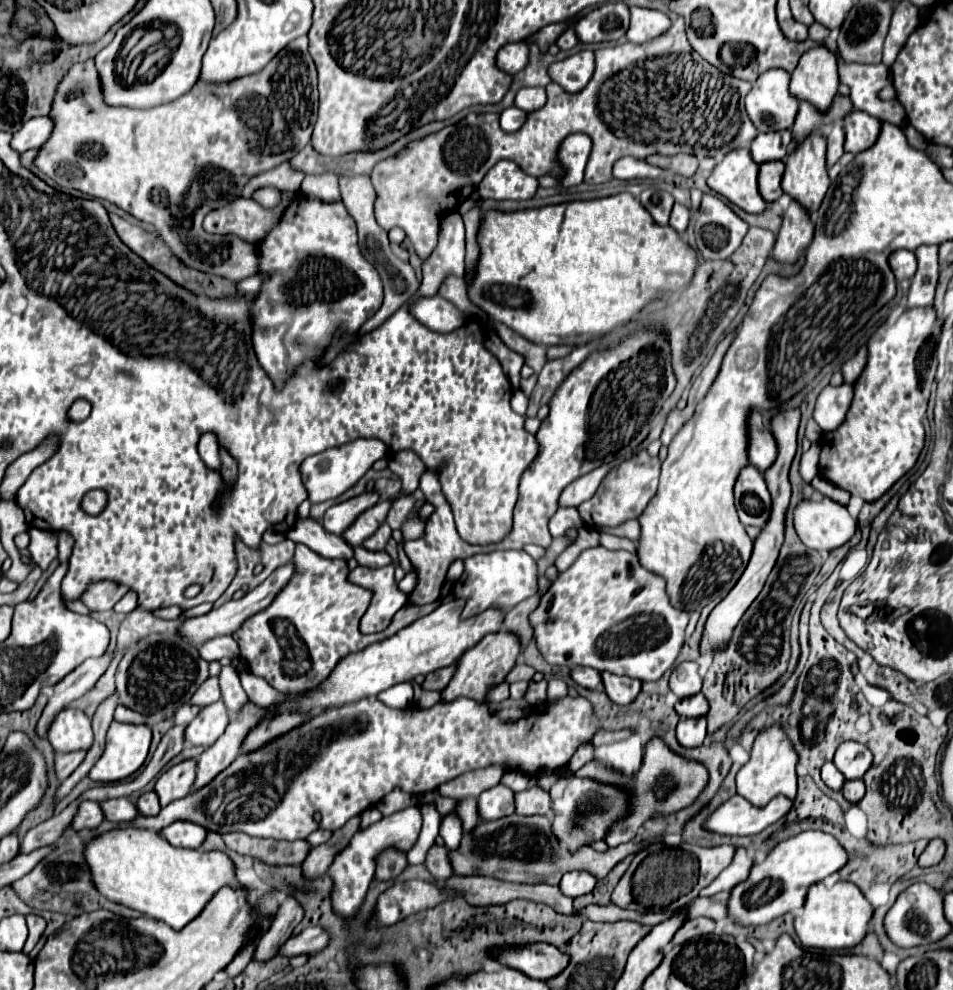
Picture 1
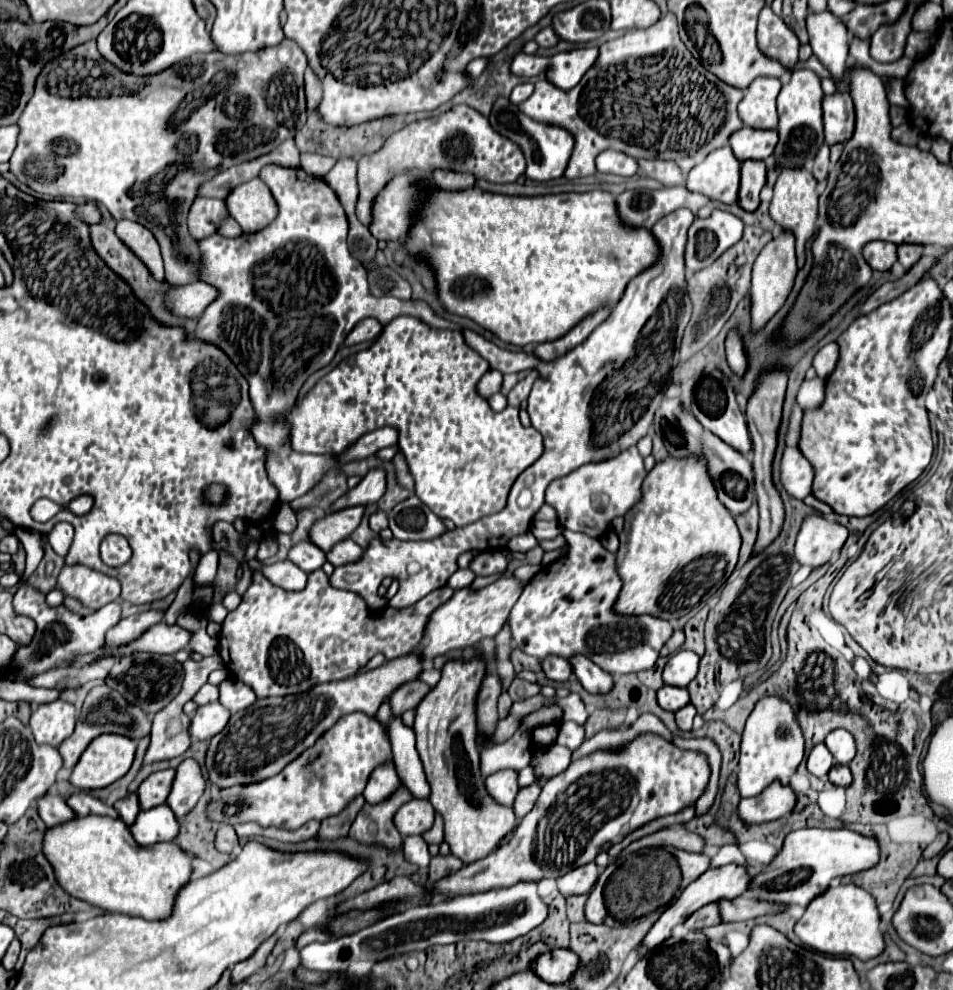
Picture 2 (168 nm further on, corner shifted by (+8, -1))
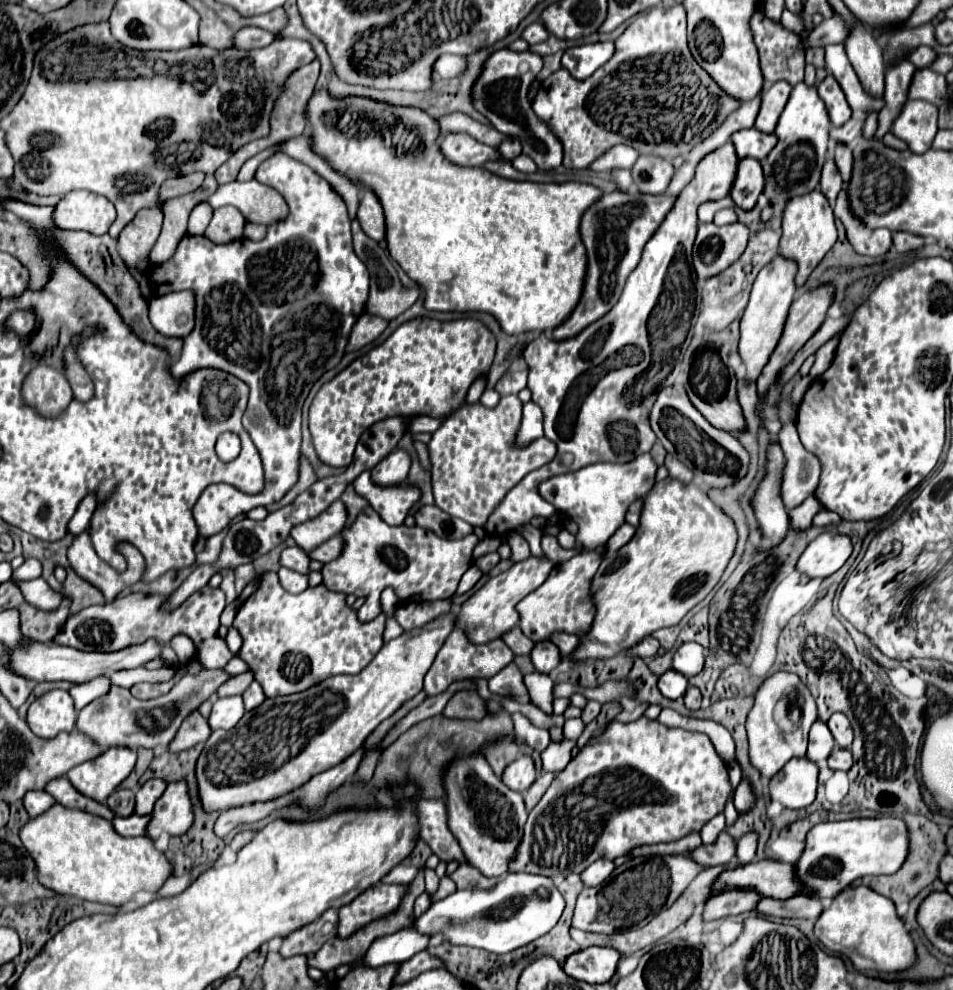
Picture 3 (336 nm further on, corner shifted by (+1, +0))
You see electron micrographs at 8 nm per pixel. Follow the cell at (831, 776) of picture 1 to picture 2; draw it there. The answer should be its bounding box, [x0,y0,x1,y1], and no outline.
[806,743,834,779]

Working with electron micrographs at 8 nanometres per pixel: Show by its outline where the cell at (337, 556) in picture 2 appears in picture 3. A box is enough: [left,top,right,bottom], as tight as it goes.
[309,534,343,562]

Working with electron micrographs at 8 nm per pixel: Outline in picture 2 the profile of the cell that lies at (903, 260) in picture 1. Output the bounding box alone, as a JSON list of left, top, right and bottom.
[862,241,896,271]

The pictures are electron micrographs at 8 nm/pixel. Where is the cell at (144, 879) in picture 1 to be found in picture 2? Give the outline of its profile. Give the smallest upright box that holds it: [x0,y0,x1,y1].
[42,815,192,921]

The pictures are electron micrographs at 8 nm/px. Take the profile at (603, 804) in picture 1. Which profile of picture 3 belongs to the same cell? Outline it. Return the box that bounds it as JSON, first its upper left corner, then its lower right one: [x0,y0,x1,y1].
[509,718,731,878]

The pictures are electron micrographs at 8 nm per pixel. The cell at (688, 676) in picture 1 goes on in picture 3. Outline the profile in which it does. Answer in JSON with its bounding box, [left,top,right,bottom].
[673,642,705,678]

